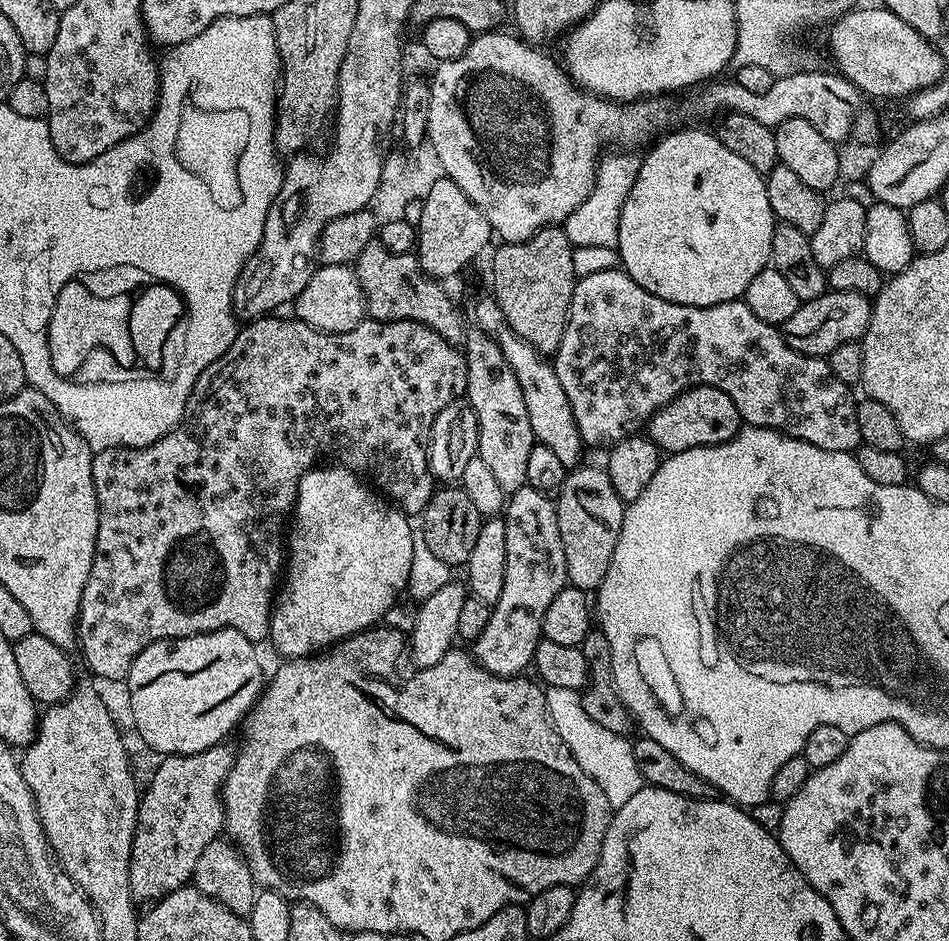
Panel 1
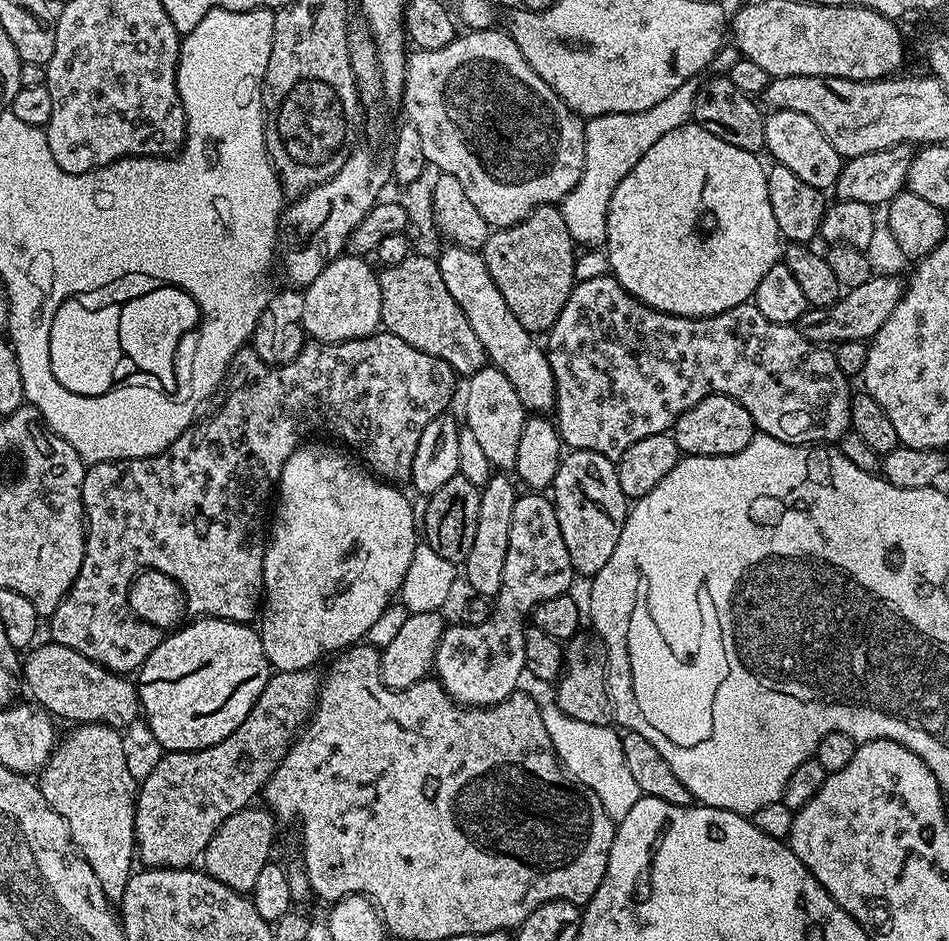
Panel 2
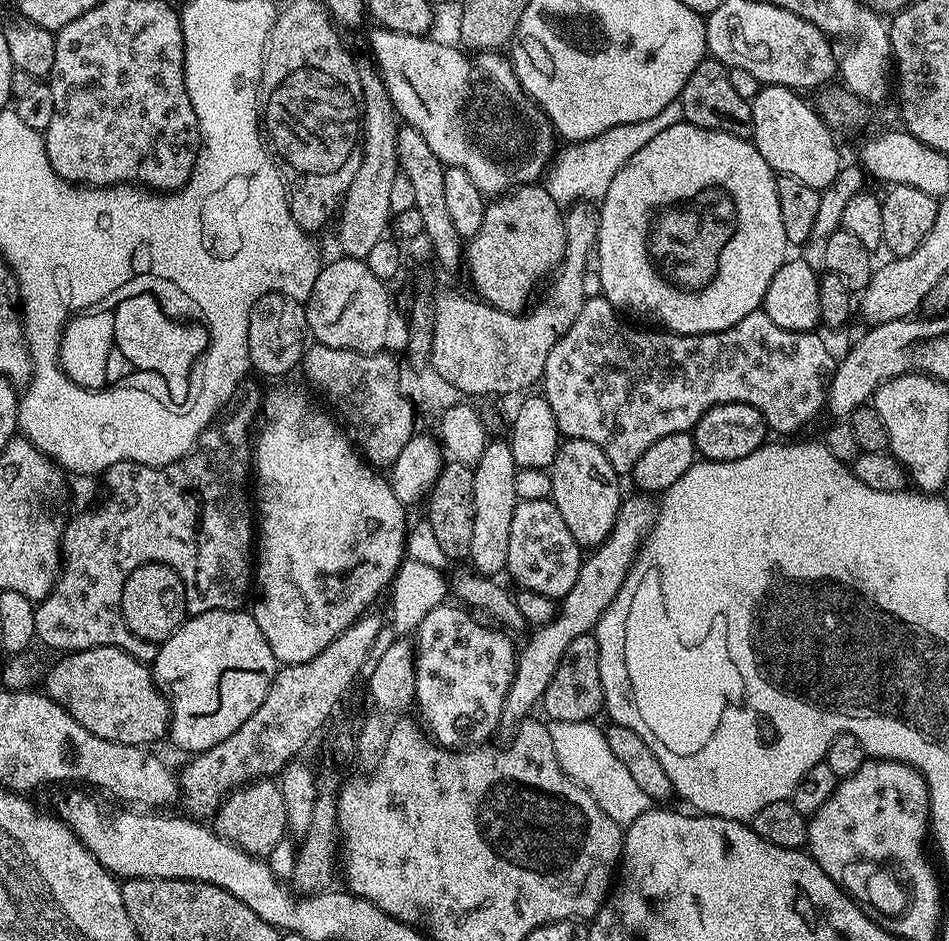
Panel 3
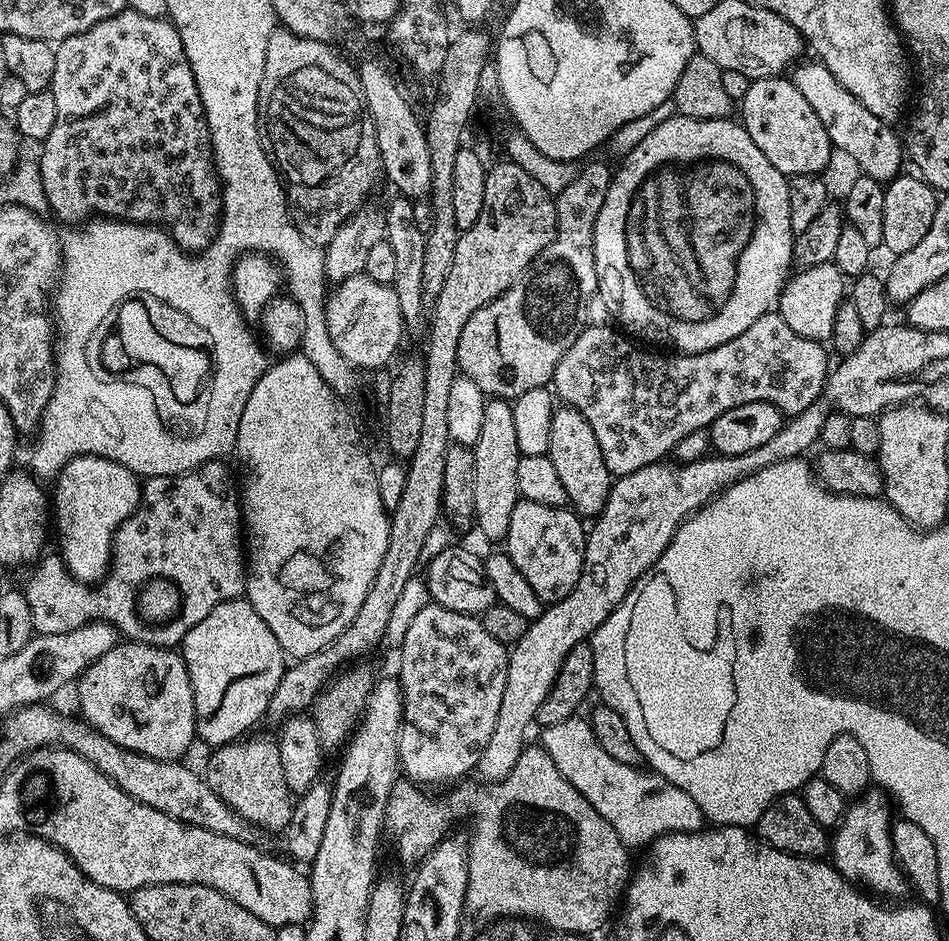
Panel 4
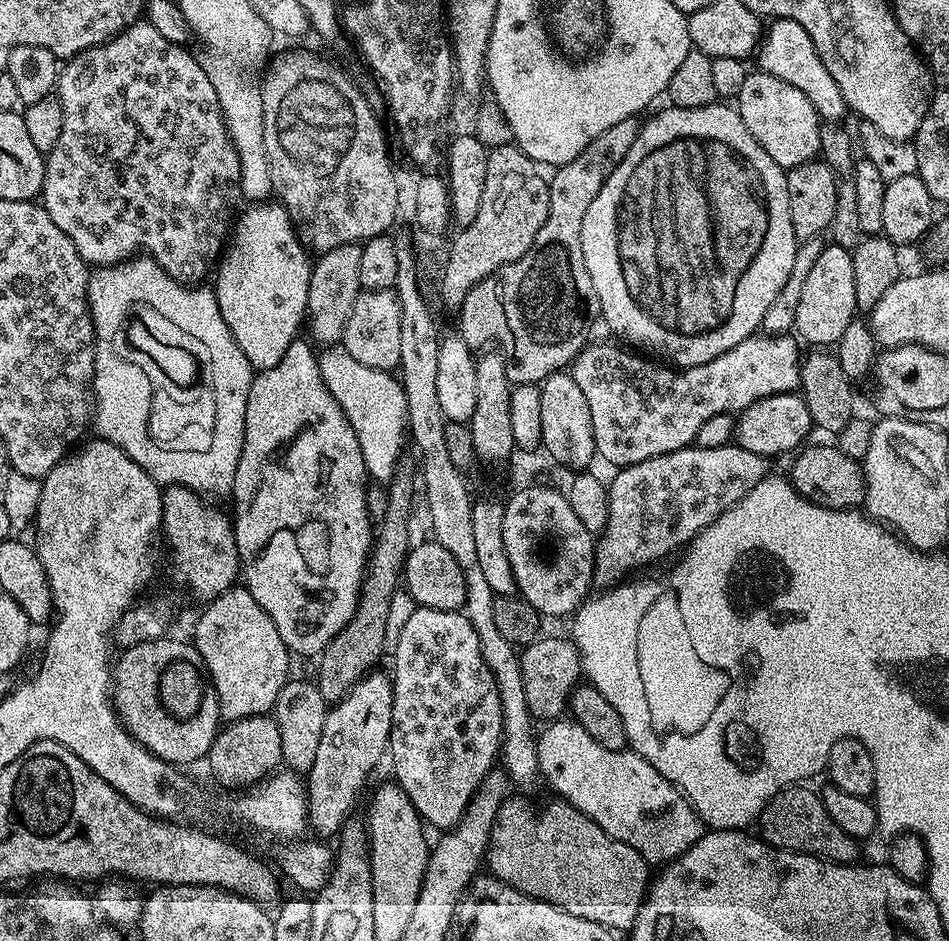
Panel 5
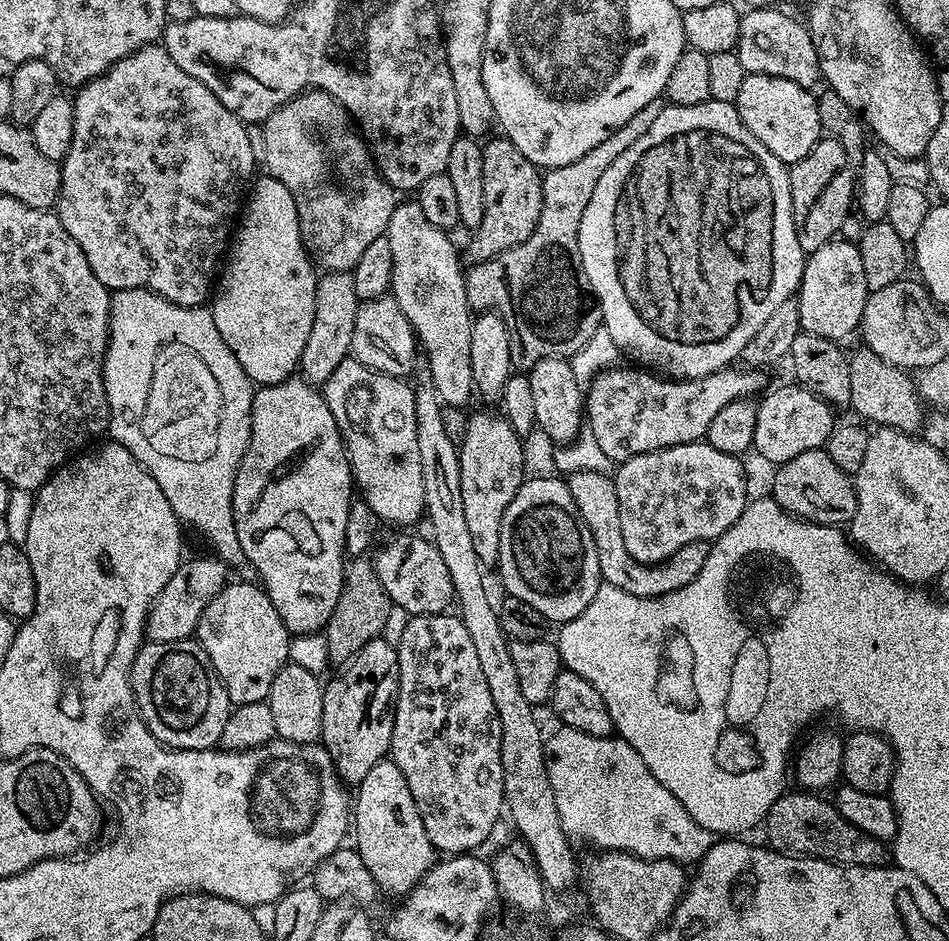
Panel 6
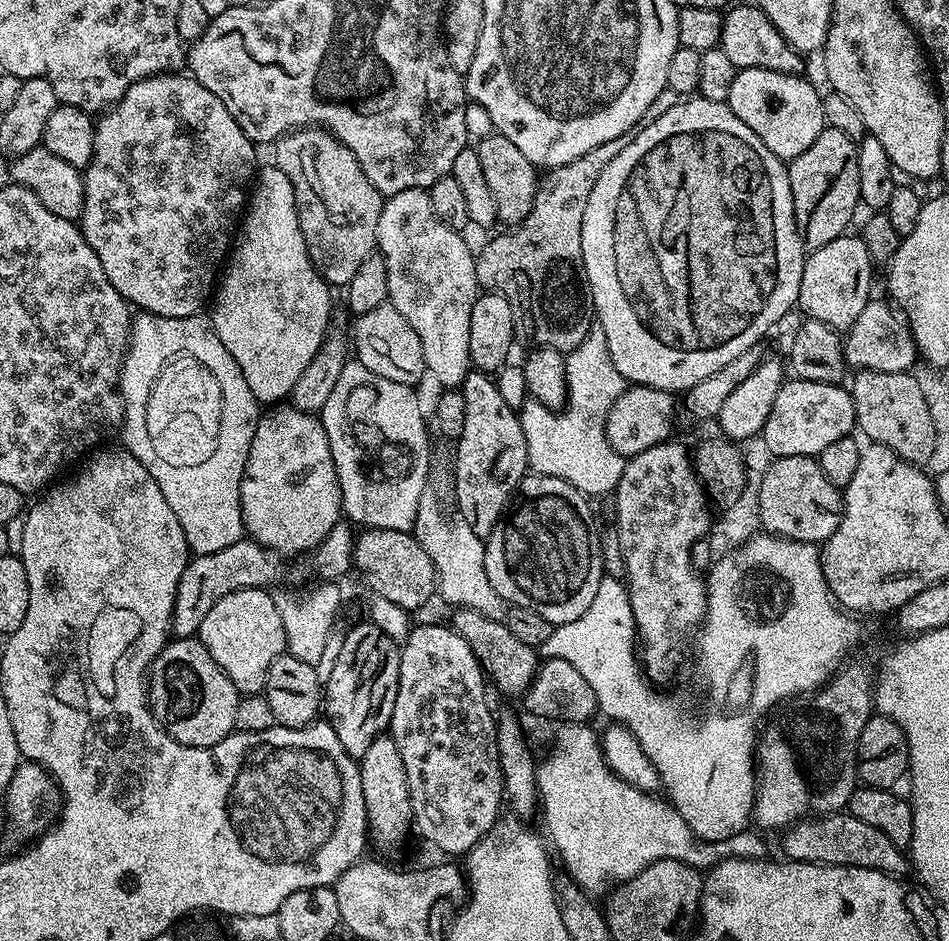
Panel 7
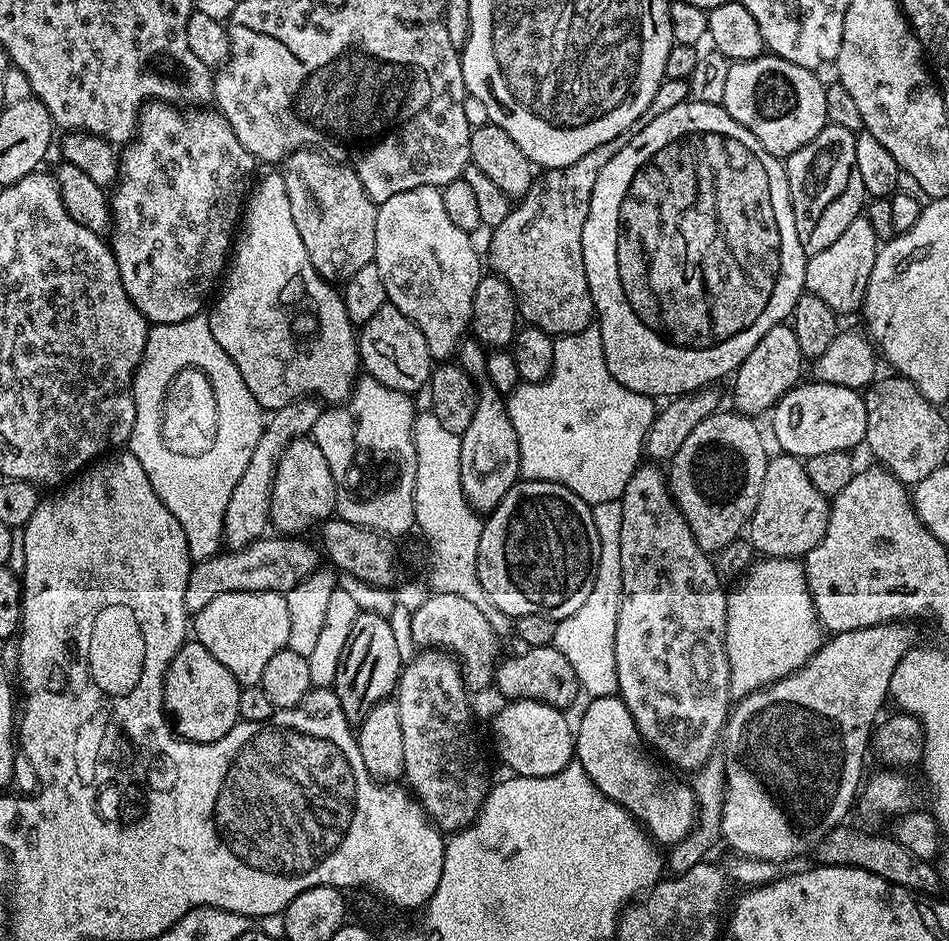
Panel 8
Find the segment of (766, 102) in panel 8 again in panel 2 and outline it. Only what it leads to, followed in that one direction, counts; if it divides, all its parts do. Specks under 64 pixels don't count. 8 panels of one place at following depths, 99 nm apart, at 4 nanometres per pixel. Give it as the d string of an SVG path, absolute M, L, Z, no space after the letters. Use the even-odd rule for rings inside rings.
M785 108L769 111L764 117L764 129L764 147L767 155L773 156L771 159L775 163L786 166L786 170L798 174L802 182L810 182L810 186L815 188L828 190L835 185L842 167L842 158L838 150L830 146L826 134L822 134L822 130L818 130L818 126L814 126L814 122L806 118L806 114L798 114L798 110Z

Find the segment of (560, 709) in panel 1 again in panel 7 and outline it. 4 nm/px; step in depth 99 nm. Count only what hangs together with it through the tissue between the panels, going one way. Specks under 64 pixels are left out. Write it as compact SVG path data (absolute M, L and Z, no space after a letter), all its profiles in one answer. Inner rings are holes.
M560 724L556 740L556 753L536 769L536 781L540 787L544 828L552 839L554 847L560 851L560 860L569 872L571 879L589 894L607 893L610 886L625 880L633 880L646 866L659 860L682 860L685 864L710 870L724 860L767 860L768 844L759 836L759 831L745 830L734 834L729 840L697 840L695 834L686 826L682 814L667 799L659 795L643 792L622 777L616 776L604 761L600 750L600 736L588 724Z

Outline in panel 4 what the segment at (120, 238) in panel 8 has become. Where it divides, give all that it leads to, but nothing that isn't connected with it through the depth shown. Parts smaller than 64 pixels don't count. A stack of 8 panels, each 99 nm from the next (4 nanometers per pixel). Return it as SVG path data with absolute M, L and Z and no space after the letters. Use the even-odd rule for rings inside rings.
M125 10L98 22L98 26L90 26L82 34L74 34L70 38L59 41L55 45L54 78L51 91L58 115L54 122L54 130L42 142L44 148L38 155L40 177L44 193L48 199L48 208L68 226L79 226L89 218L115 218L132 220L135 224L154 224L164 229L181 250L203 250L216 239L216 229L220 227L220 193L214 161L212 158L212 135L208 129L208 116L204 112L202 98L198 94L198 86L194 82L194 70L190 70L190 62L186 58L186 50L182 38L172 21L167 18L146 18L146 14L138 14Z

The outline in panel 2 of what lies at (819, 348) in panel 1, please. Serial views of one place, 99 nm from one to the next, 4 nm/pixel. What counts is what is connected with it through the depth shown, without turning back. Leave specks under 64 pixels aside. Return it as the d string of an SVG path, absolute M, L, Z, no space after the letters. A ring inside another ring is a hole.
M874 274L866 282L862 282L862 286L847 289L829 308L809 307L798 321L800 333L810 342L825 346L835 346L847 340L871 341L886 318L894 314L894 306L898 306L904 296L904 289L905 285L898 277Z

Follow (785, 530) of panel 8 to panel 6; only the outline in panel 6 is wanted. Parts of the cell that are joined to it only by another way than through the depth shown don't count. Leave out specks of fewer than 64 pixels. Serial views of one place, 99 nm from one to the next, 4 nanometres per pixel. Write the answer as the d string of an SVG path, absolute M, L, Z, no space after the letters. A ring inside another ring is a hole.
M824 448L806 450L798 454L798 458L790 458L790 462L779 465L770 496L778 502L778 506L782 506L793 516L813 520L816 524L844 526L856 513L856 485L853 477L838 470L834 458L830 458Z

